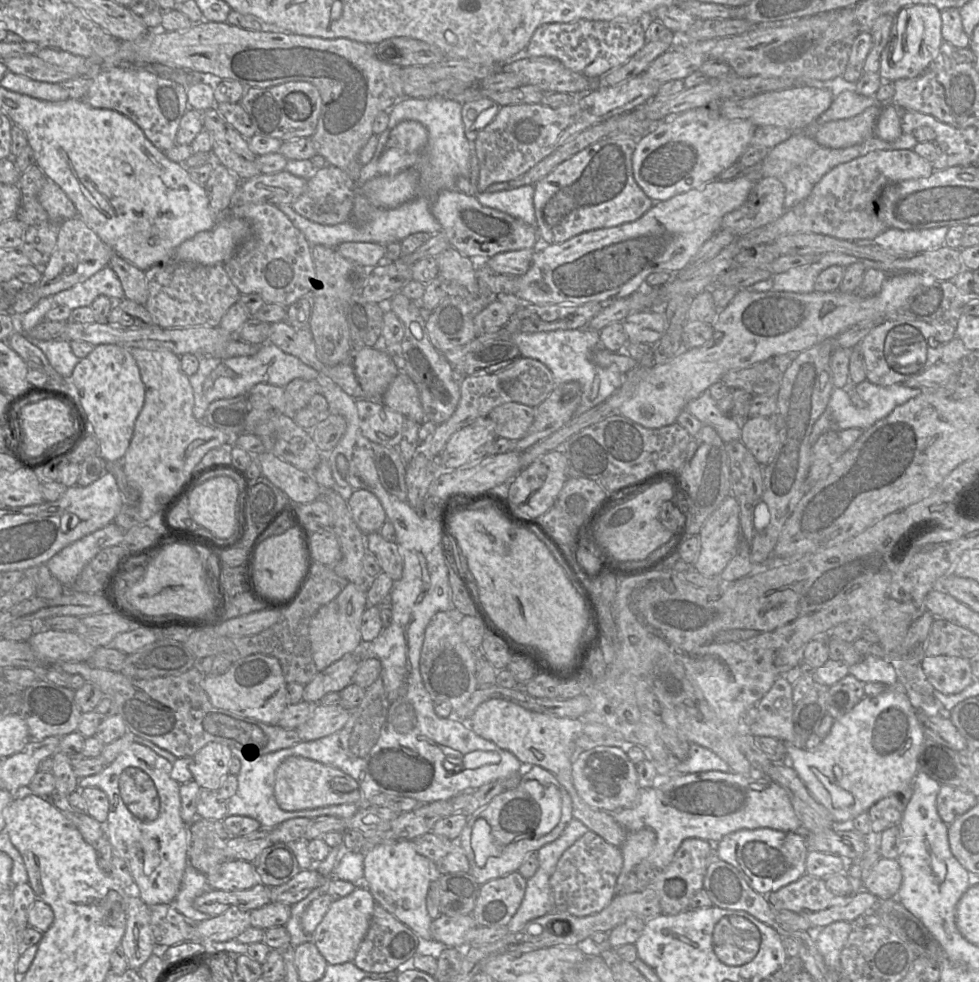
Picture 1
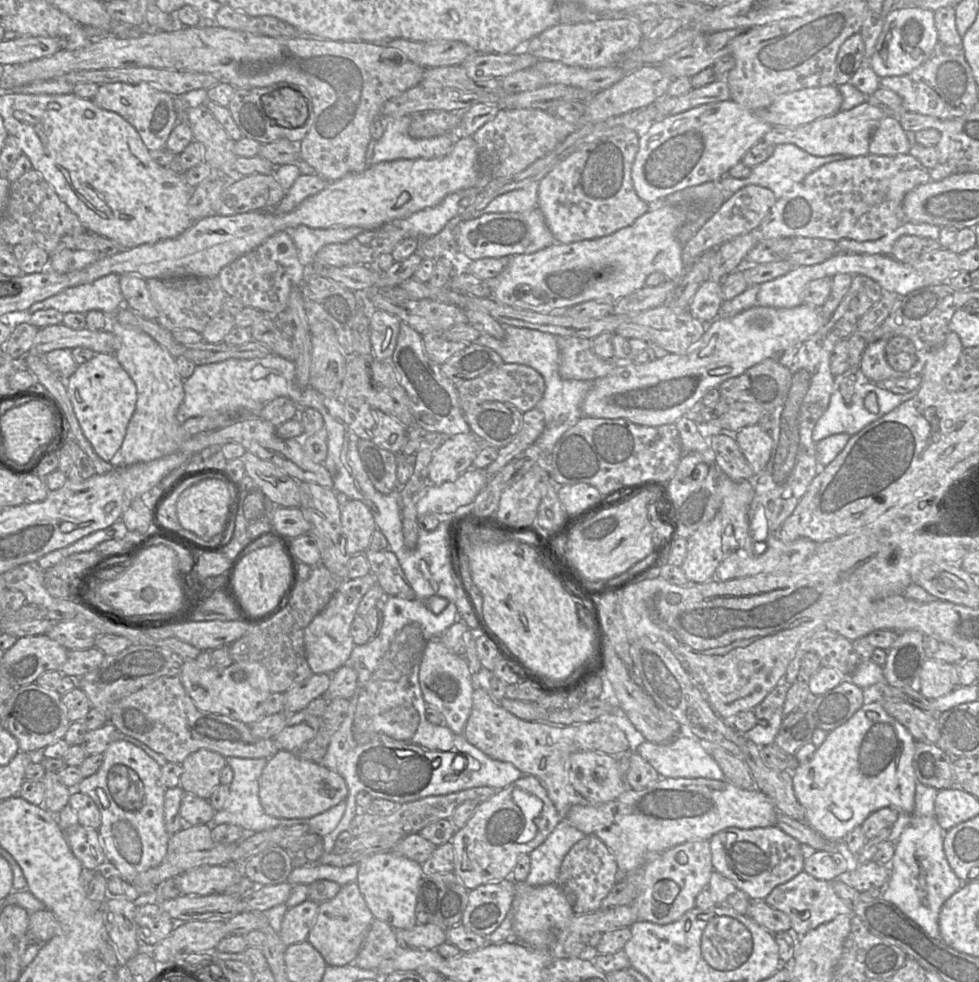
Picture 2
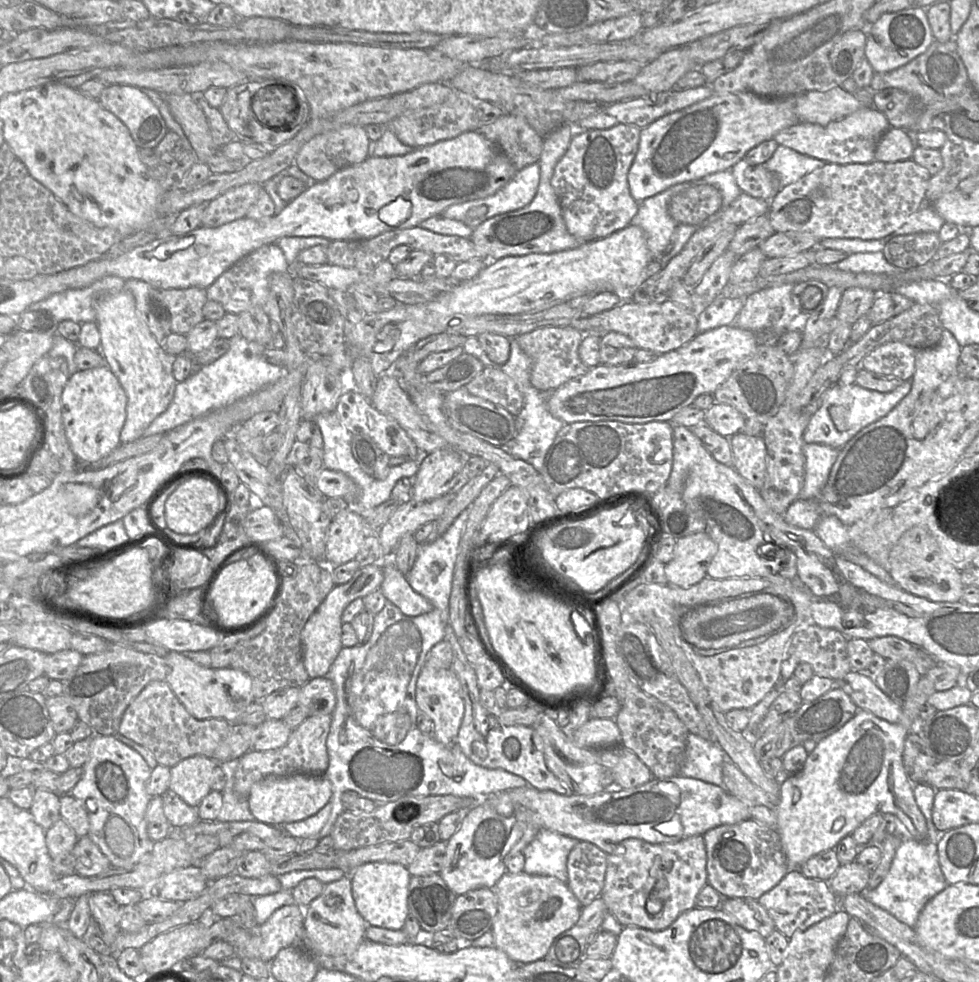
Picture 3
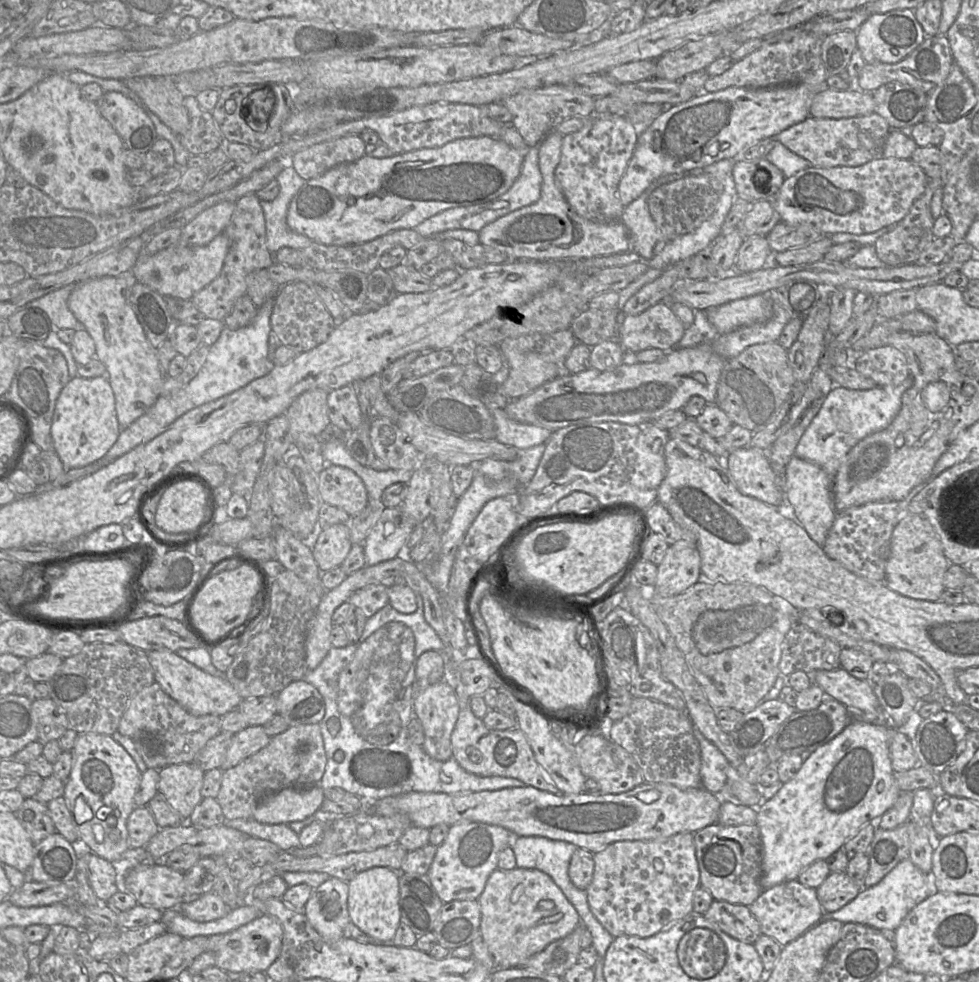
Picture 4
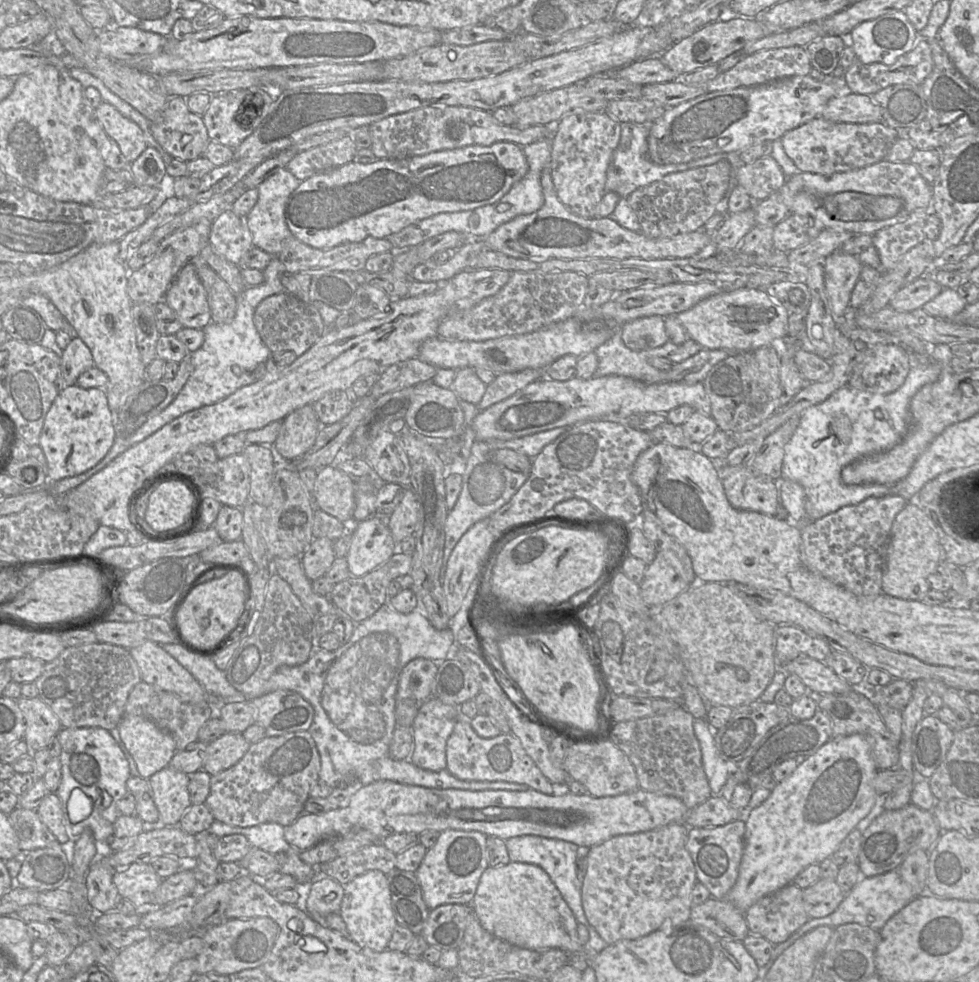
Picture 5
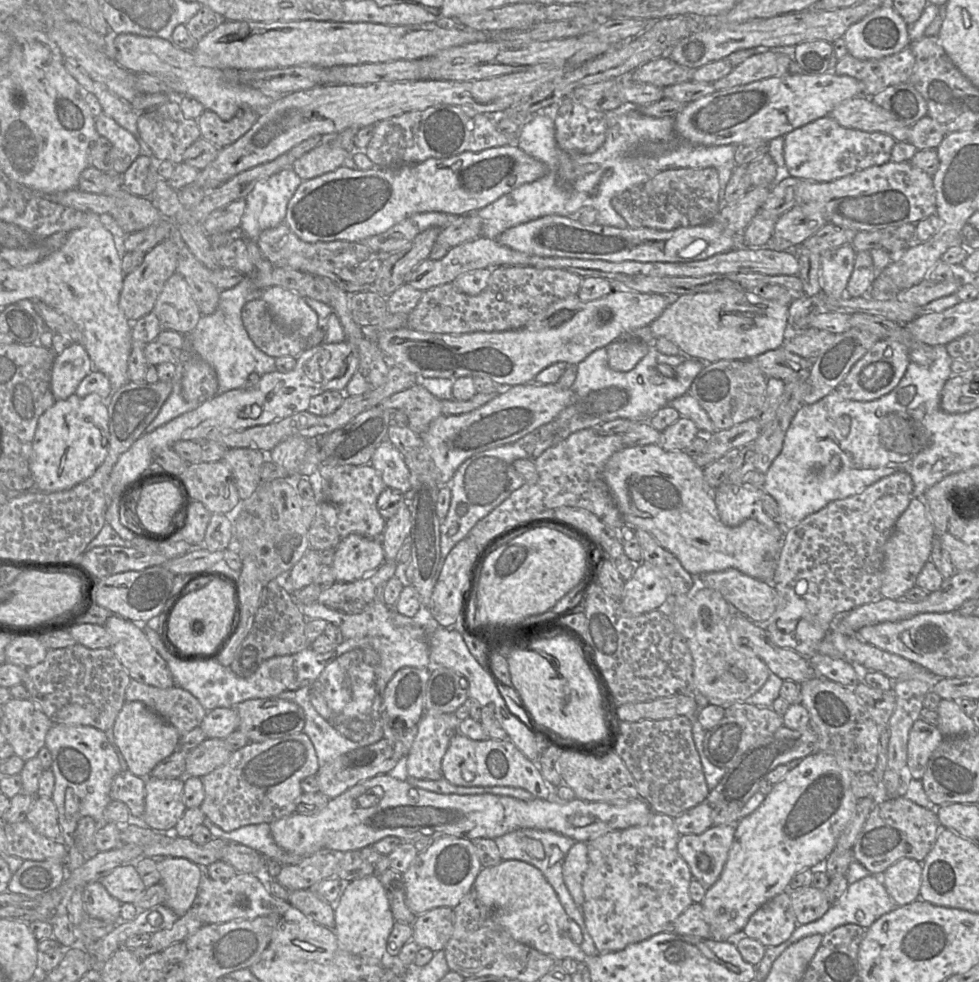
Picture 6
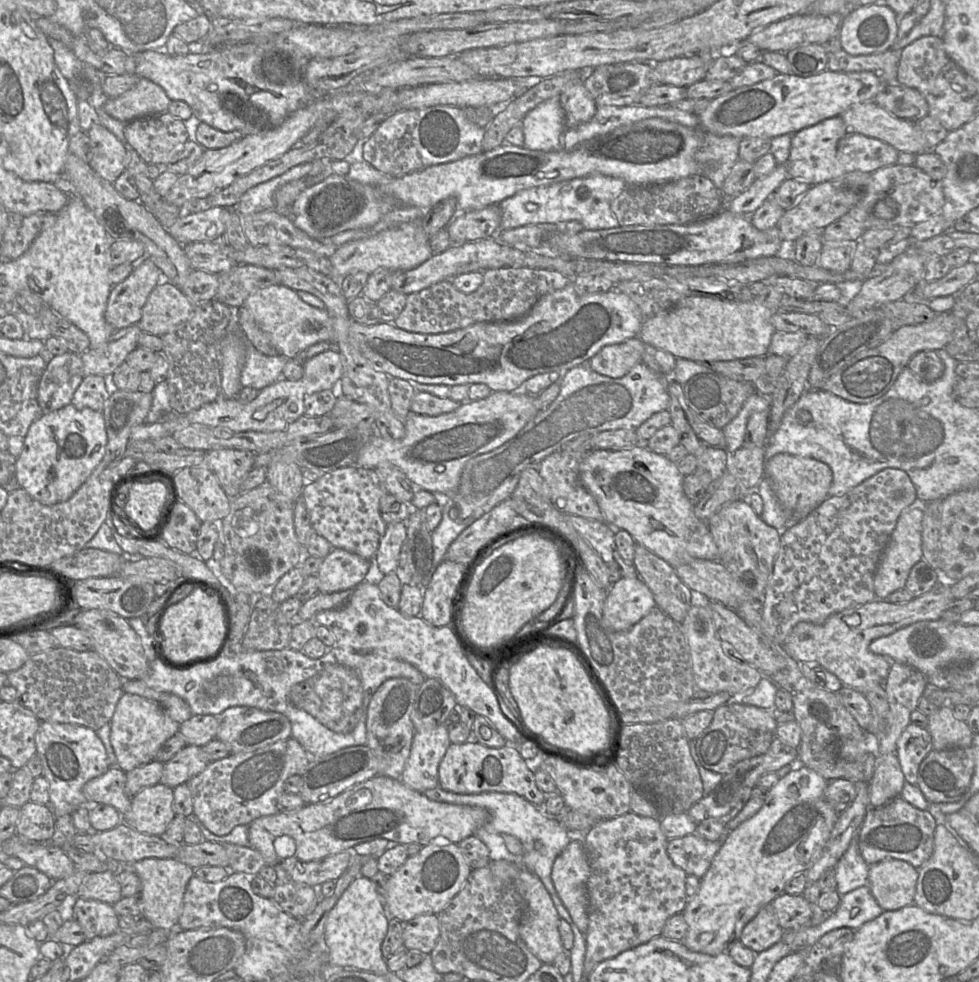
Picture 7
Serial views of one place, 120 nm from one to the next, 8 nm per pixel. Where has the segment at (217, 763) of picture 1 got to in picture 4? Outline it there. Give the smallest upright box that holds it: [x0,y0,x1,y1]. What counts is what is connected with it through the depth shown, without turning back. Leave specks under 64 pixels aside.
[158,763,205,821]

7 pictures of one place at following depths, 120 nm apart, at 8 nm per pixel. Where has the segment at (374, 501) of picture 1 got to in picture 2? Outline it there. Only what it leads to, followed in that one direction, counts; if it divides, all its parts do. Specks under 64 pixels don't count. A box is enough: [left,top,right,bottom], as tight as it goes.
[341,499,377,555]

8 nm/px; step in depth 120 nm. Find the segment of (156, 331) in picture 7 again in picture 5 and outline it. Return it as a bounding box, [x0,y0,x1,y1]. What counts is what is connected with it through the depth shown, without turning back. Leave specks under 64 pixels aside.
[162,263,212,329]

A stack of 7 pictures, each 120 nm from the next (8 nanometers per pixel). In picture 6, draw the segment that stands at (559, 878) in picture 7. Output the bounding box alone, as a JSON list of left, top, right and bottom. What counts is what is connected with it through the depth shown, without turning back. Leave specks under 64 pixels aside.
[562,842,587,908]

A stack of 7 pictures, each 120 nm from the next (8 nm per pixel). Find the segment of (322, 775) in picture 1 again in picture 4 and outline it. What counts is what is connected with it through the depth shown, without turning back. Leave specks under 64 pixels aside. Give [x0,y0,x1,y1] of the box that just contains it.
[252,785,324,824]

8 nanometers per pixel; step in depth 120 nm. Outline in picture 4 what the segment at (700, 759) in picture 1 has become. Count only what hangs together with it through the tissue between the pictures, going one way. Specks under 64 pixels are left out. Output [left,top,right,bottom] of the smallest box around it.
[693,725,730,795]

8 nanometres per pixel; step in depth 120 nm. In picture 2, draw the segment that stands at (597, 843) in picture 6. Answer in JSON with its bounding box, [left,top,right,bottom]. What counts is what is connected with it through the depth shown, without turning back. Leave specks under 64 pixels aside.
[621,840,713,925]

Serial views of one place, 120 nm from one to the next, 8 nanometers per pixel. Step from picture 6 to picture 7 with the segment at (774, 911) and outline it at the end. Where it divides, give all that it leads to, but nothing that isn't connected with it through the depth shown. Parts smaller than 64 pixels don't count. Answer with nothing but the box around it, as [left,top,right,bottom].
[739,905,784,954]

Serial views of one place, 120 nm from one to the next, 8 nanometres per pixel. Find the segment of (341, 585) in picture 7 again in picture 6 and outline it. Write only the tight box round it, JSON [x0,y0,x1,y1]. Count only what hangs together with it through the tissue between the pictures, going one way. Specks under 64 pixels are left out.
[331,534,384,582]

